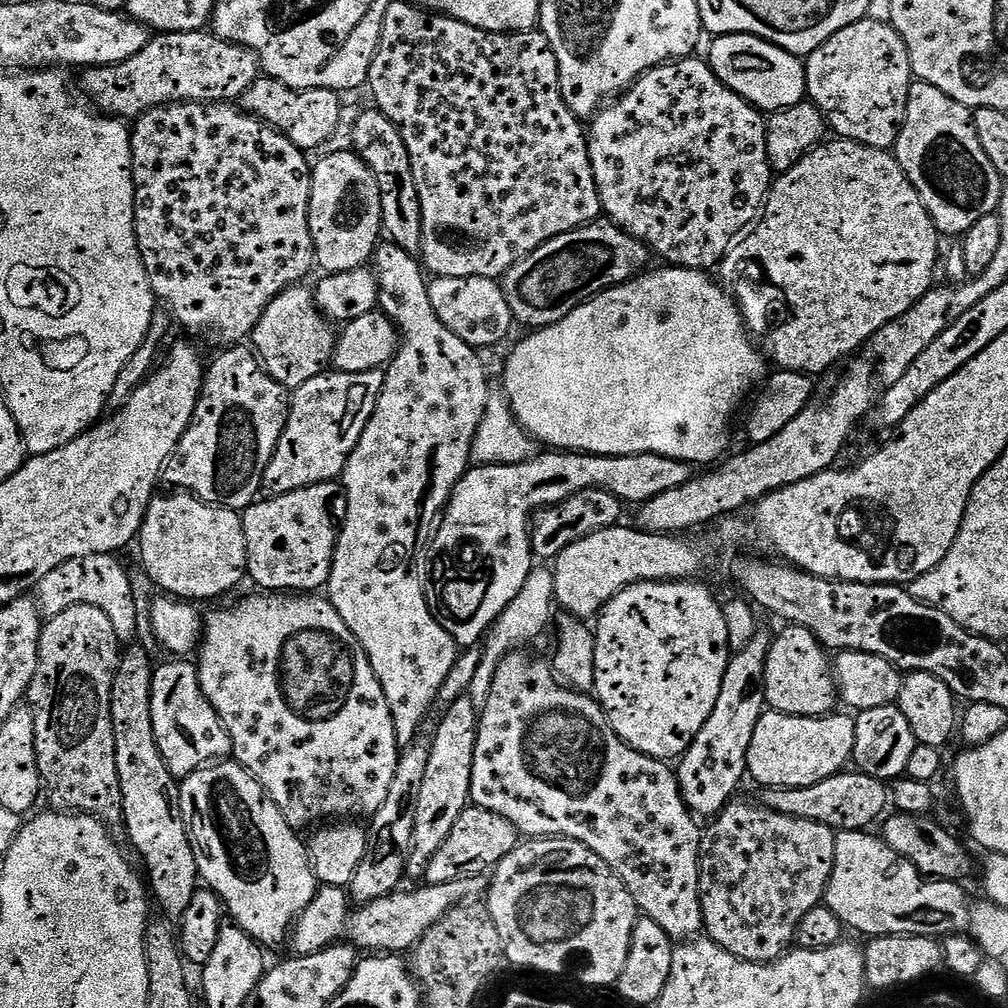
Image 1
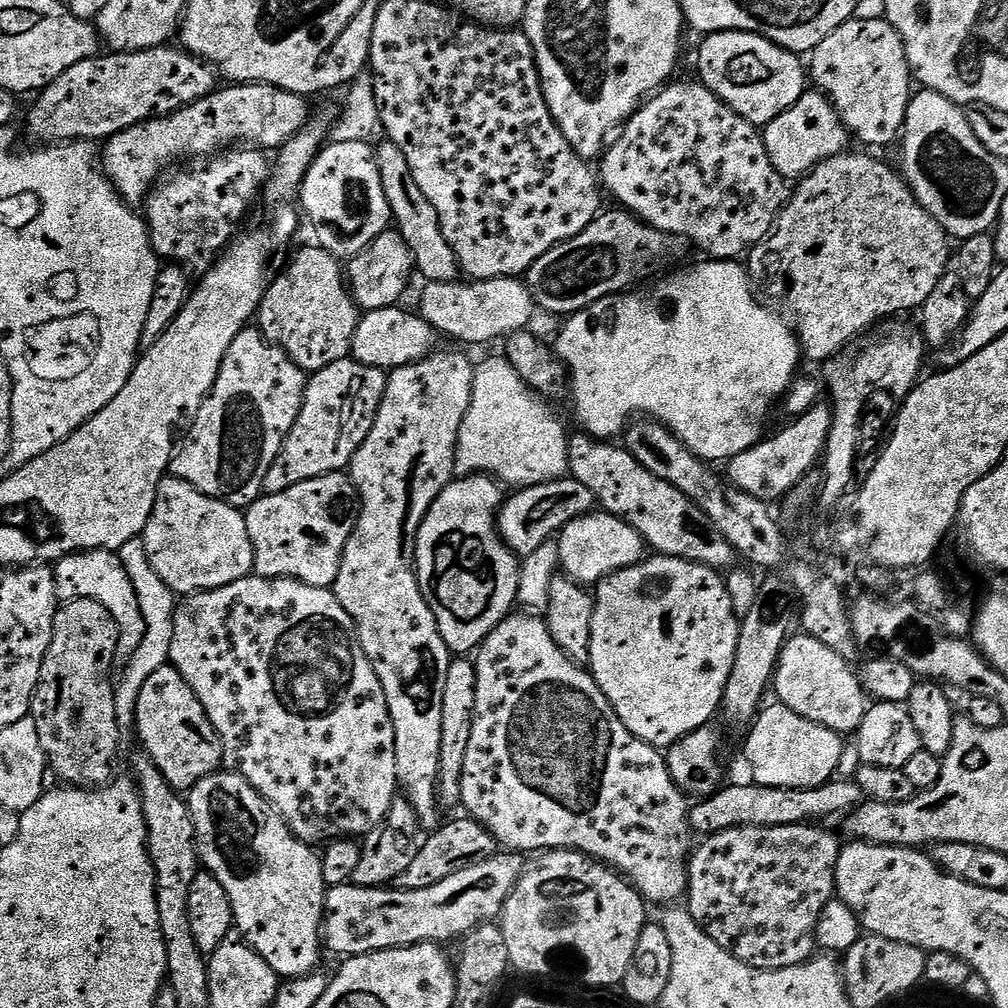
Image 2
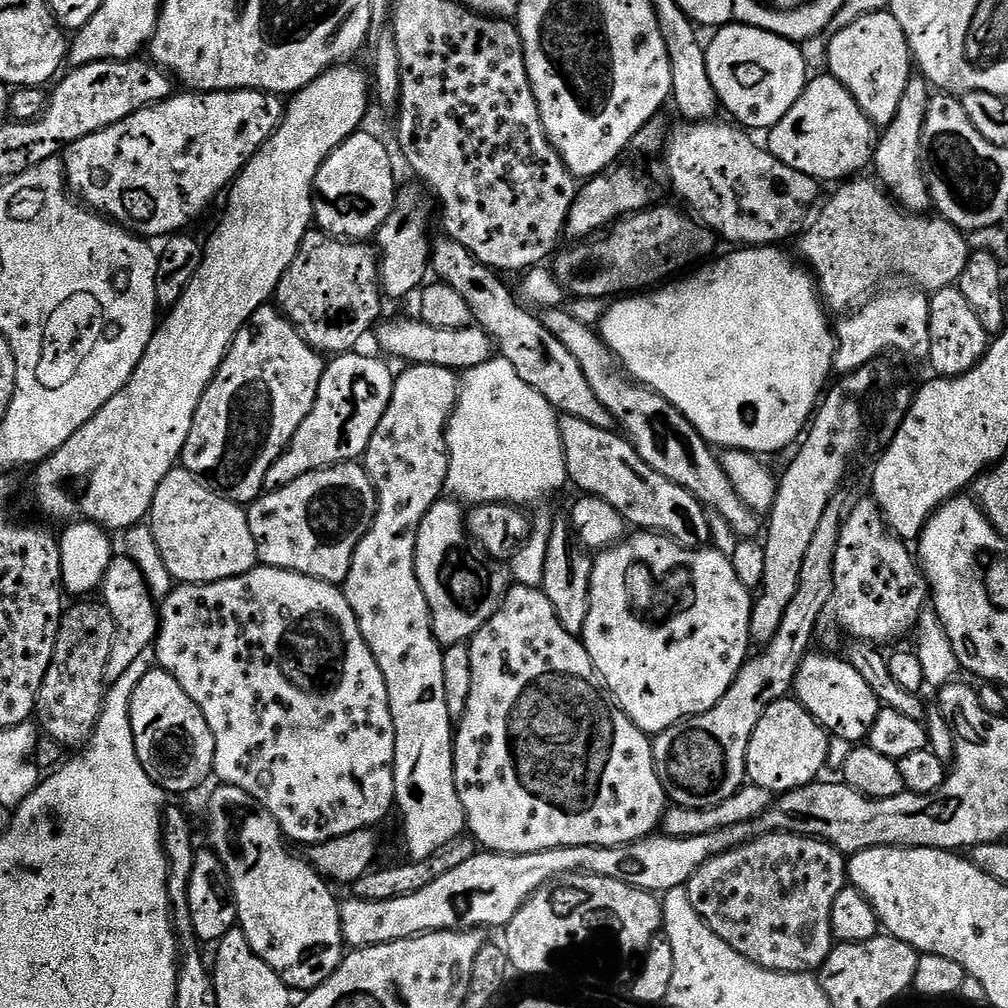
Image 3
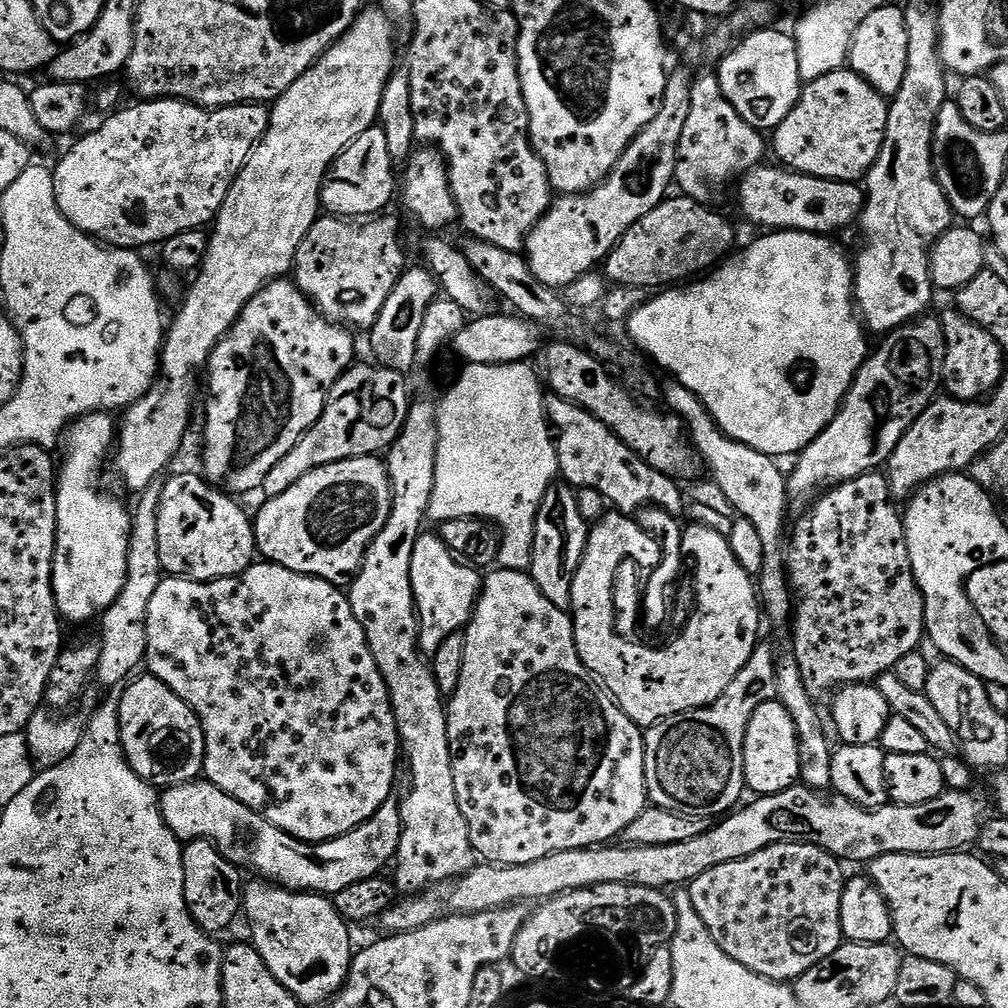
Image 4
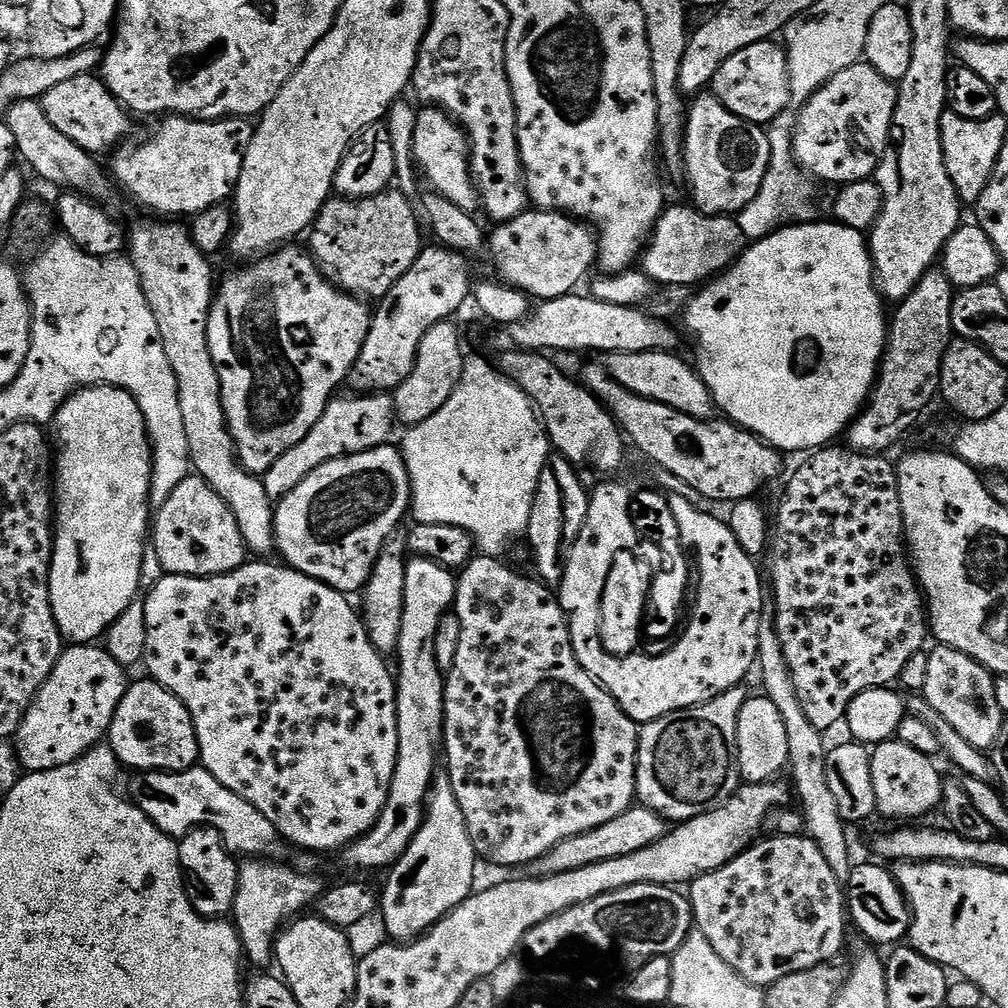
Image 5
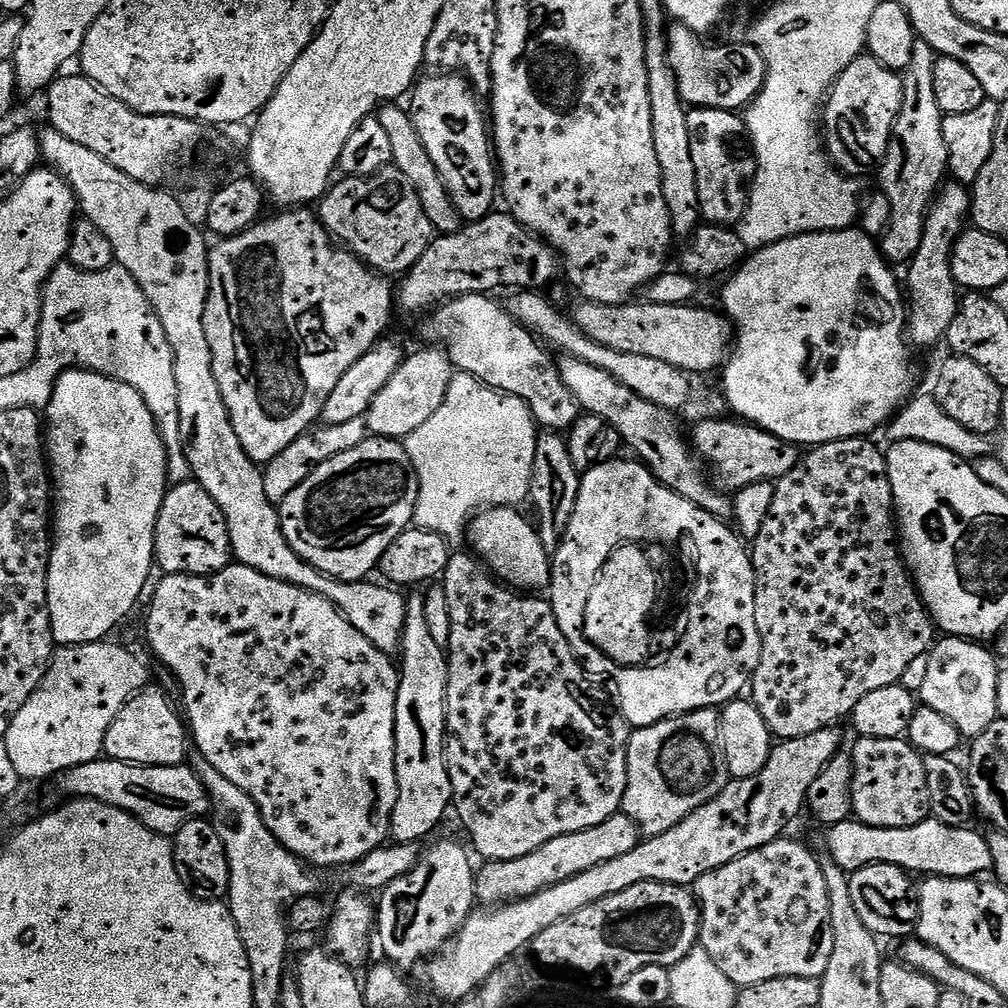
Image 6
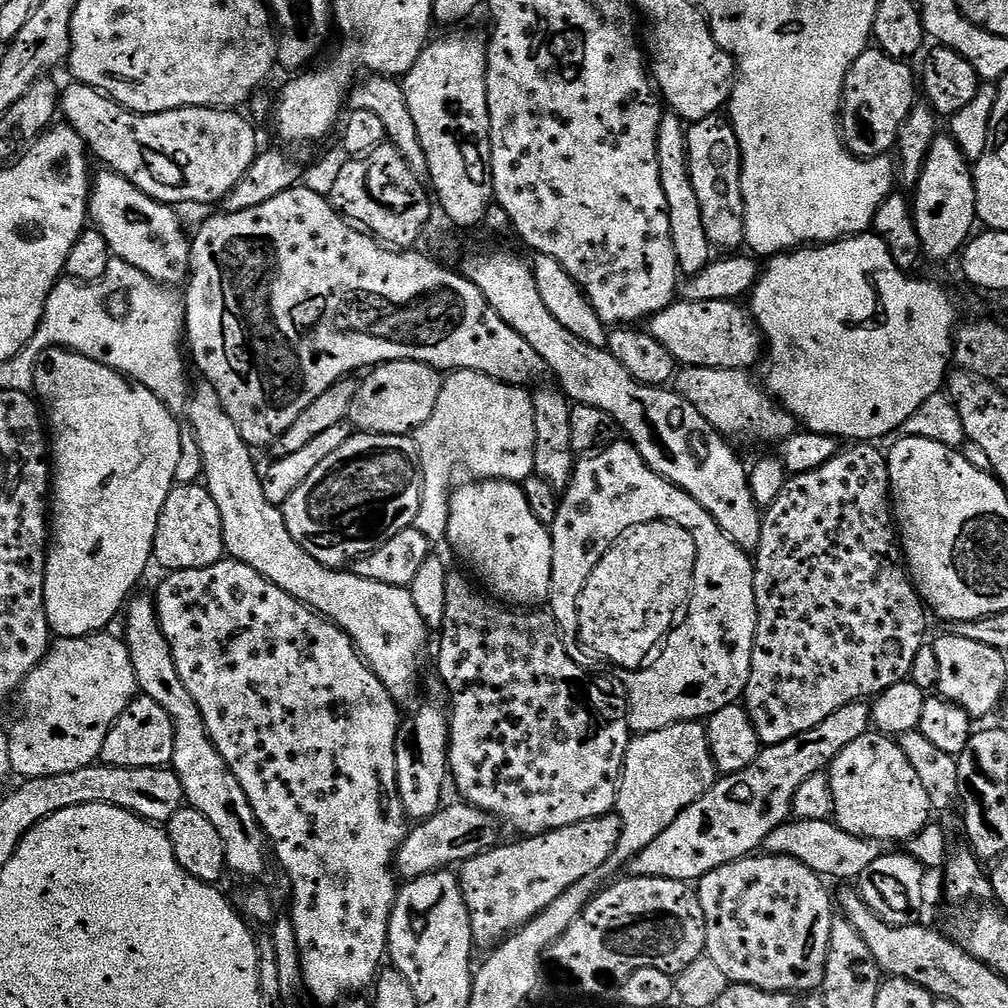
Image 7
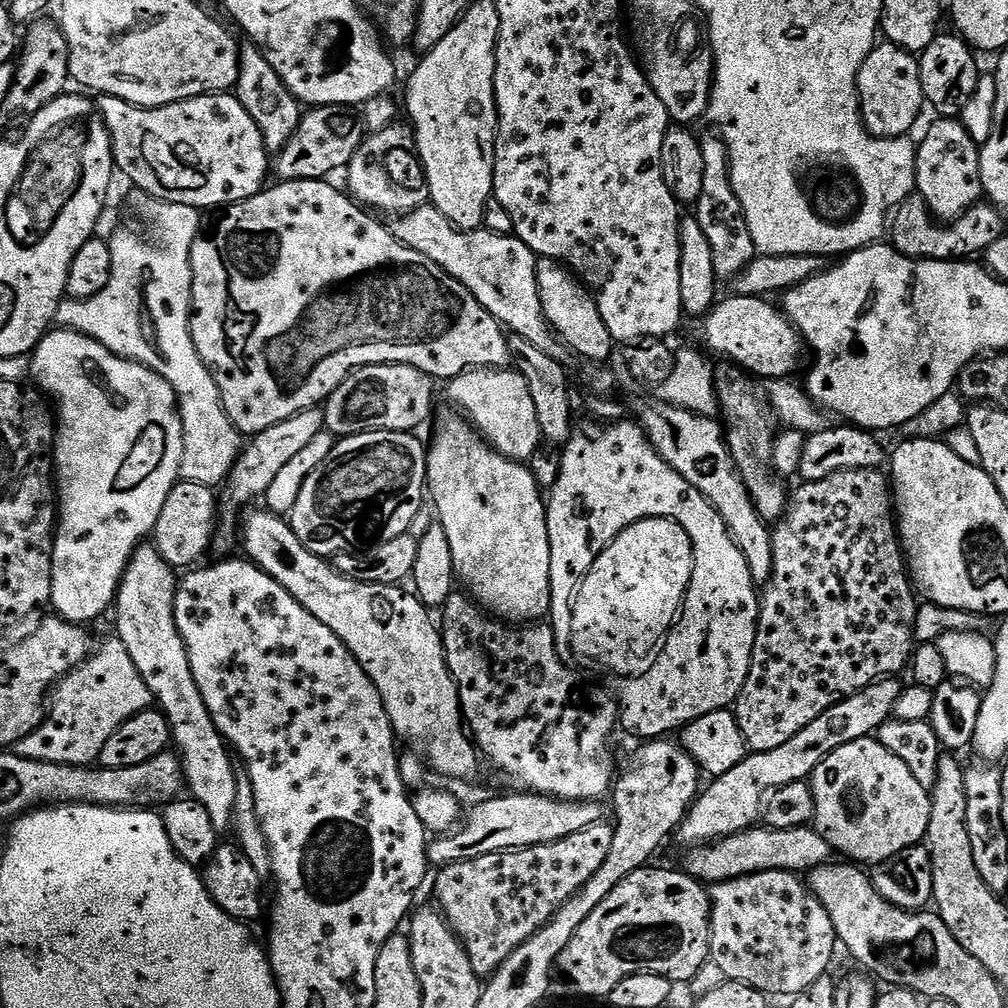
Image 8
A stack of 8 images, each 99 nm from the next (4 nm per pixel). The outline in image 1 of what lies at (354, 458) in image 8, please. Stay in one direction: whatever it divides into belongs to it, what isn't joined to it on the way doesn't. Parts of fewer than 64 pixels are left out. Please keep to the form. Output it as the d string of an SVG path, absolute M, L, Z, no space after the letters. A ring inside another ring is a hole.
M339 483L315 484L309 488L299 488L290 494L257 499L249 508L243 509L242 519L248 551L249 581L257 584L257 589L272 594L316 594L327 585L332 569L332 559L336 540L340 537L340 525L348 512L348 498Z

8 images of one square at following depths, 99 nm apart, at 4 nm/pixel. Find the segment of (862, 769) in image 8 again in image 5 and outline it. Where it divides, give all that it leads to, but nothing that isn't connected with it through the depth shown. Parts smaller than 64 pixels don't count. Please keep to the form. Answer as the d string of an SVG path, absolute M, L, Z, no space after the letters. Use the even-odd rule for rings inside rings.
M899 738L877 744L870 752L870 779L874 784L877 813L893 816L896 822L912 822L915 816L924 816L941 807L944 797L944 780L936 769L937 761L931 756L906 746Z

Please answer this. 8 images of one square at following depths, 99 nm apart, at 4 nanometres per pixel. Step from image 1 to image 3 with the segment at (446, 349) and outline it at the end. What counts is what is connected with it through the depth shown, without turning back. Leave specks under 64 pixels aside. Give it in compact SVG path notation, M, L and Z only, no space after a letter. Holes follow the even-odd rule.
M413 364L403 369L405 372L395 377L396 385L390 398L390 406L386 406L386 414L382 414L382 422L378 422L378 430L370 438L368 448L362 457L362 466L368 471L368 477L372 485L376 487L376 517L370 526L370 530L358 542L354 550L354 558L350 566L350 574L344 579L342 591L350 602L350 610L358 618L358 626L362 630L362 638L374 654L374 662L378 662L378 670L382 670L382 678L386 682L386 694L390 702L390 714L394 722L394 790L396 791L395 807L400 808L400 816L404 819L404 840L408 843L409 857L412 860L425 860L442 850L442 846L450 846L450 842L461 839L465 835L466 825L464 811L462 810L462 798L458 798L458 786L454 778L454 718L446 706L446 677L442 674L442 658L444 648L434 635L432 630L432 618L430 606L426 602L426 594L422 594L422 586L416 577L416 539L420 523L437 500L441 499L444 492L444 483L448 477L448 443L444 433L448 431L448 420L452 417L452 411L456 405L456 399L460 393L460 376L442 366L426 366L425 364Z

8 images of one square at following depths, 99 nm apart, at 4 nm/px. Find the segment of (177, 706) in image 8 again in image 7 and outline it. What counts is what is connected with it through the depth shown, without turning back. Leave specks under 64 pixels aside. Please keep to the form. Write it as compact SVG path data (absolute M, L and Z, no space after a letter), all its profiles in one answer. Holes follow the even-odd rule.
M139 596L126 608L126 643L134 662L139 691L154 698L154 702L158 702L174 722L174 758L171 767L182 782L187 803L196 808L198 814L206 814L206 818L210 818L214 825L214 830L218 830L227 867L231 871L233 868L240 876L260 876L268 868L270 841L250 806L250 798L246 798L246 790L242 790L238 778L232 773L232 767L224 761L222 754L218 754L214 742L210 742L204 719L198 710L198 702L190 698L190 690L186 690L186 686L182 686L182 678L178 678L170 646L156 617L155 603L149 597L147 600L146 597Z

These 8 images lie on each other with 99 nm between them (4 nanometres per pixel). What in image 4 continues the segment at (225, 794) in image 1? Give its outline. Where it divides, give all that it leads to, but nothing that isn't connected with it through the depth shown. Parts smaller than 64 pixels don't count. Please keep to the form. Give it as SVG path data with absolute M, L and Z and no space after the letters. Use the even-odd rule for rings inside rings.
M256 878L252 885L245 887L242 892L242 908L248 912L248 920L252 923L250 942L262 954L262 962L290 990L290 994L301 1005L320 1004L332 999L343 988L348 980L348 972L352 969L352 936L348 921L338 914L335 903L327 895L315 892L301 892L290 888L283 888L264 878Z

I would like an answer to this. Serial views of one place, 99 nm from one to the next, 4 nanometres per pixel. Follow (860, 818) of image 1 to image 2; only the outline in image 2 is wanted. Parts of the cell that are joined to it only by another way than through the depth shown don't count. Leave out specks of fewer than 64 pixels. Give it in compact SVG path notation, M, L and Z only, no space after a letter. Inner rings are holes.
M833 778L827 784L817 788L779 788L778 786L762 786L755 782L748 784L732 784L721 787L720 791L712 796L703 797L699 802L691 805L688 820L692 823L693 833L707 838L731 828L741 828L742 826L790 826L791 824L806 824L809 822L824 822L827 816L840 816L853 812L860 807L865 799L864 791L856 785L855 779L840 780Z

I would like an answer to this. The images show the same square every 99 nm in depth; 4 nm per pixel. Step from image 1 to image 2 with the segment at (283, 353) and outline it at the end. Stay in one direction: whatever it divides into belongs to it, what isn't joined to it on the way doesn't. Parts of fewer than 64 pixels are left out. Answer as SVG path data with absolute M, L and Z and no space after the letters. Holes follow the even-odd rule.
M311 247L302 249L288 269L269 283L258 313L258 327L268 343L281 348L306 374L349 359L354 330L362 315L346 287L341 261L322 247Z

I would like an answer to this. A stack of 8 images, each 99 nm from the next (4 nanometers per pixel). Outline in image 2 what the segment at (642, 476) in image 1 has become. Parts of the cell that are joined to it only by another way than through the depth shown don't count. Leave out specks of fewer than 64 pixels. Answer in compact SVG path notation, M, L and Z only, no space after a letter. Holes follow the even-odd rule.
M473 474L454 478L434 498L416 539L416 577L422 594L438 622L438 630L453 654L472 654L480 644L517 607L518 578L521 561L504 545L496 531L496 513L506 499L506 492L493 477Z

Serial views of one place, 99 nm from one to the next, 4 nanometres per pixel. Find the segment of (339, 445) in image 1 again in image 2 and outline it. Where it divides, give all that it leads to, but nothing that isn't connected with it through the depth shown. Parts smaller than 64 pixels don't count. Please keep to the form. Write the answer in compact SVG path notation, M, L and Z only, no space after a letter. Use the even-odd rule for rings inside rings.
M351 358L339 360L320 372L311 373L298 418L264 479L264 492L278 494L282 490L290 490L290 486L298 486L307 480L347 469L352 463L352 456L360 449L366 434L370 434L374 426L387 385L388 376L385 369L359 364Z

